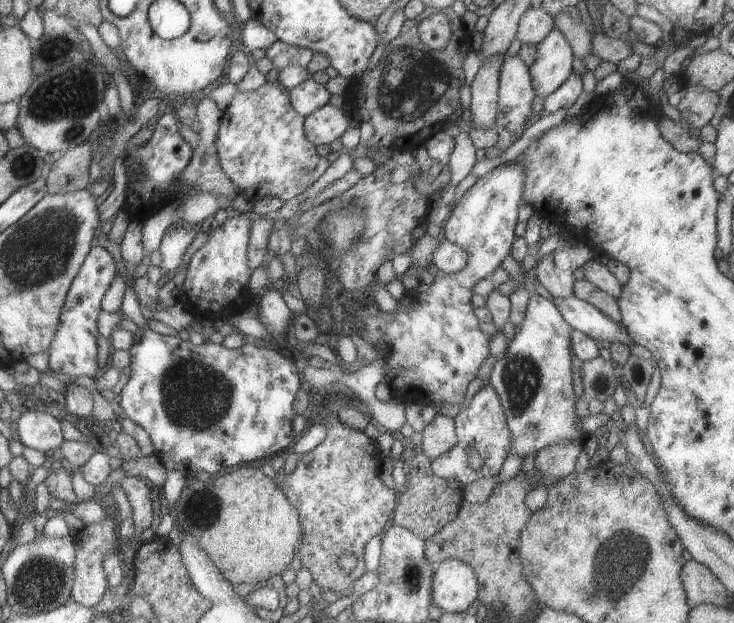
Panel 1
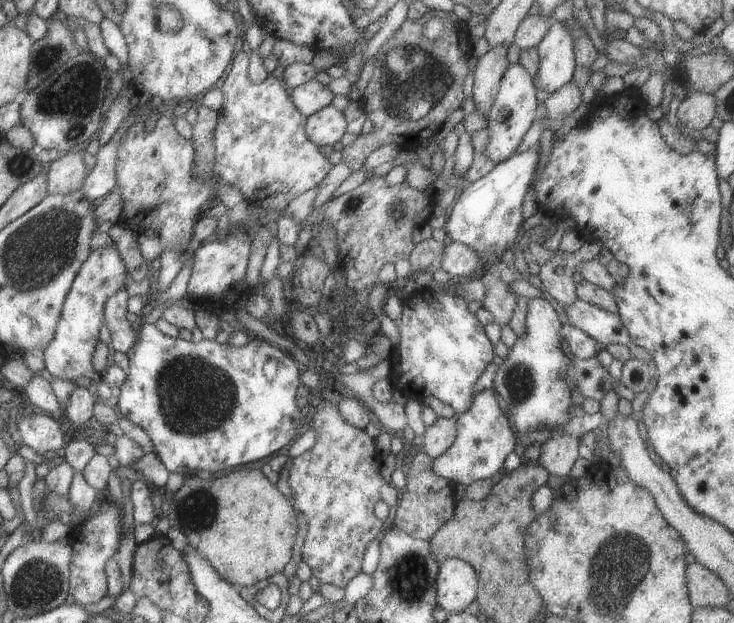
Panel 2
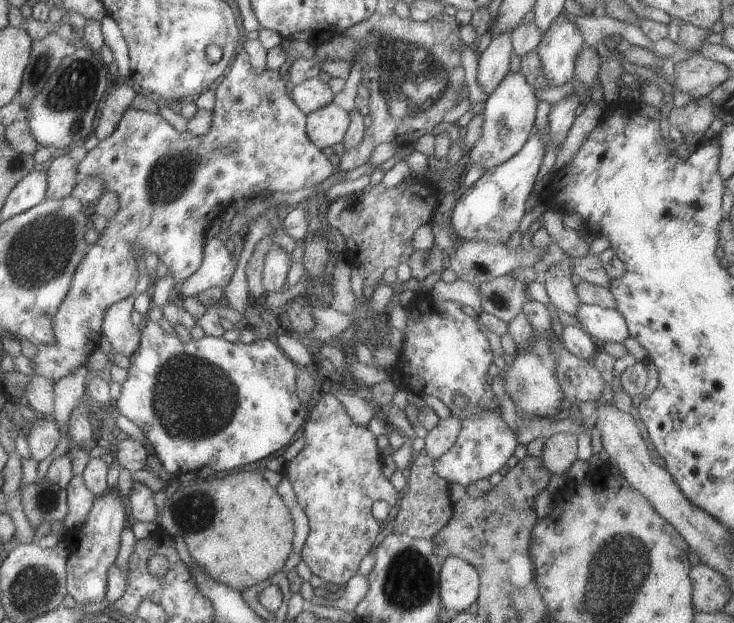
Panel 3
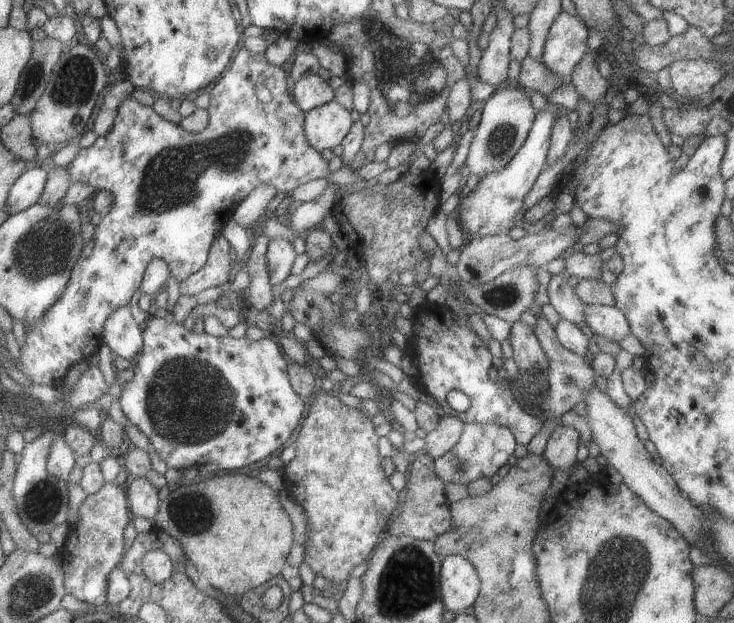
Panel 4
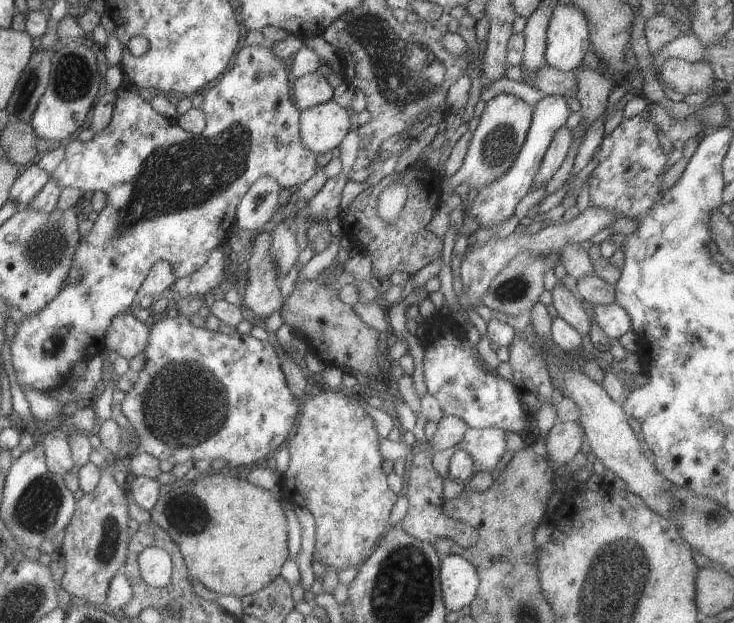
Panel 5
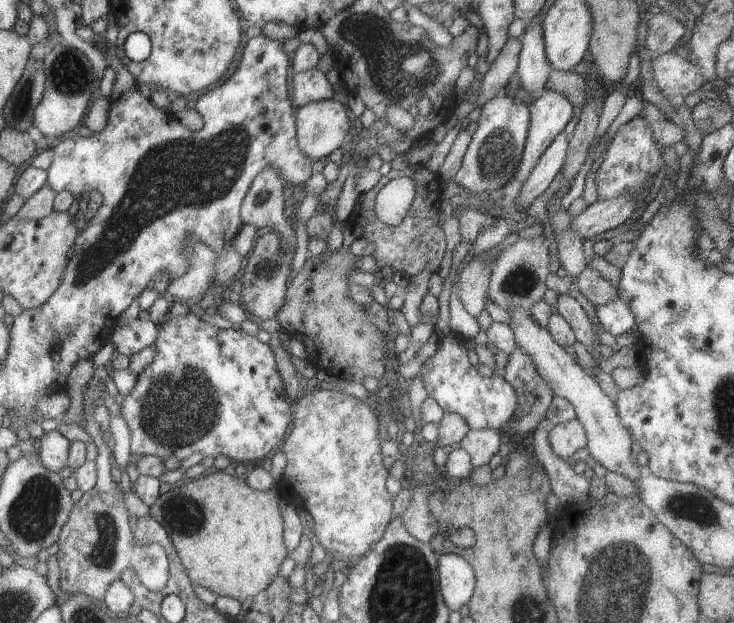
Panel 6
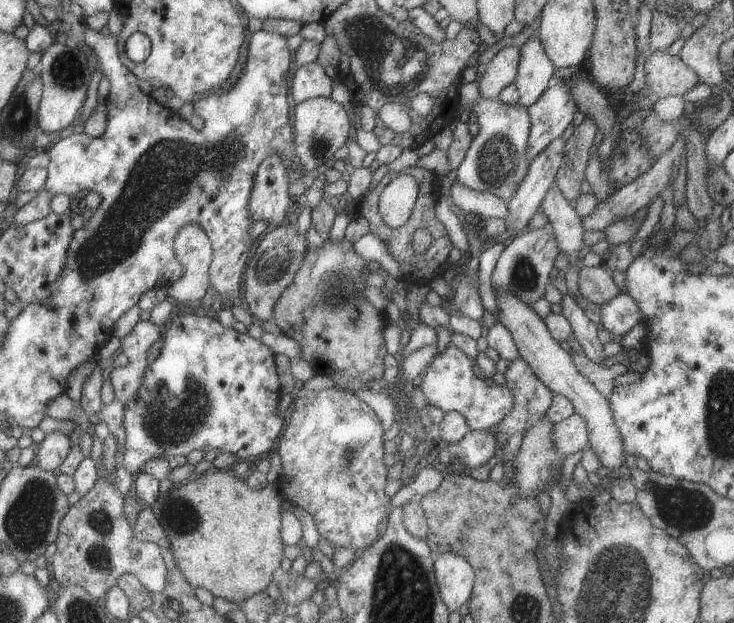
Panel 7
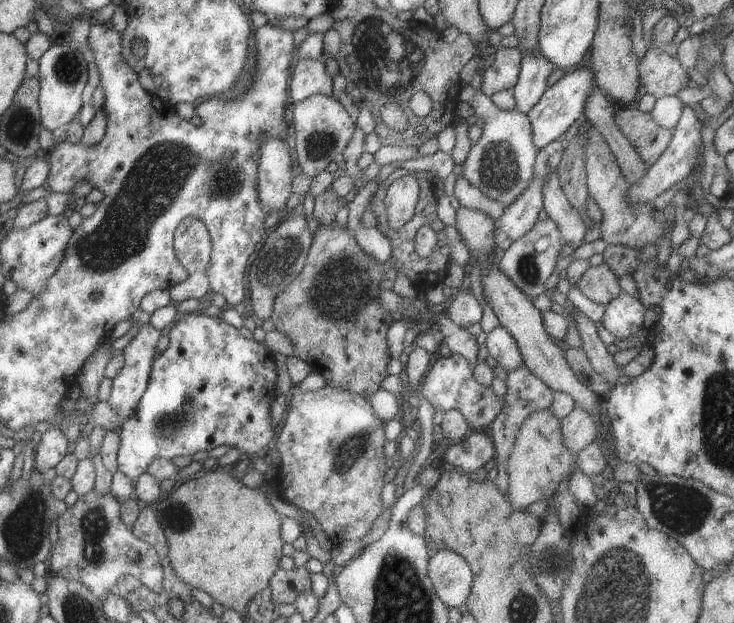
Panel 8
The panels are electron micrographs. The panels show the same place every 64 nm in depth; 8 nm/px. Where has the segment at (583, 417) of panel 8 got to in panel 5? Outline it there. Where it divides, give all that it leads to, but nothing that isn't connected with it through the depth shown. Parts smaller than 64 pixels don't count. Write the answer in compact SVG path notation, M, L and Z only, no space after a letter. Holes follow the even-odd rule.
M556 422L548 430L546 436L545 454L549 463L556 466L565 466L577 454L583 442L584 430L577 422Z

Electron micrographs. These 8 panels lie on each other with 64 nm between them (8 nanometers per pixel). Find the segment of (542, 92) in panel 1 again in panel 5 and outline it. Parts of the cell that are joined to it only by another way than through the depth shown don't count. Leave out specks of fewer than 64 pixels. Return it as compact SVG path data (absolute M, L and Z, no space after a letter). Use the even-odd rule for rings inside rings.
M571 1L557 3L551 15L546 30L546 64L561 72L574 71L591 49L587 19Z

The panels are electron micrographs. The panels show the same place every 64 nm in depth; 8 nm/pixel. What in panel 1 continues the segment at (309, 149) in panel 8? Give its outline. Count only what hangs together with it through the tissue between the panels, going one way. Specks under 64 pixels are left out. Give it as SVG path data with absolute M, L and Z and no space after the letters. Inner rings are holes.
M326 104L306 117L305 128L307 138L319 144L331 144L341 138L349 130L350 118L344 107Z

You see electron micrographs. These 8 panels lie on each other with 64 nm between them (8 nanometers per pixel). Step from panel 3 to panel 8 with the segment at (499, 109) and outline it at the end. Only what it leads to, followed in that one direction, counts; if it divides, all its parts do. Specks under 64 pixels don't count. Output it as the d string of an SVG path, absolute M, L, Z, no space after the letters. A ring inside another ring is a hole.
M469 84L460 88L458 101L464 101L473 109L483 133L477 142L471 144L469 155L461 165L463 175L460 176L466 179L474 188L477 188L485 199L499 202L499 205L503 207L510 206L511 202L514 202L519 194L527 189L527 186L534 178L534 163L538 149L532 142L532 129L528 117L525 114L520 114L515 108L509 111L499 110L489 97L484 96L480 90L474 90Z

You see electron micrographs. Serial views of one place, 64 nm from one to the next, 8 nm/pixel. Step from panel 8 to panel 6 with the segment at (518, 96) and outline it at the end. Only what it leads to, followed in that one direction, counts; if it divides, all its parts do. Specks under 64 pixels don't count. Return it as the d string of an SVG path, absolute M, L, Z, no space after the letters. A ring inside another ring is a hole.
M537 14L527 23L529 24L519 38L521 50L516 72L519 76L519 87L537 96L543 90L547 76L553 68L547 62L544 50L543 19L541 22Z

